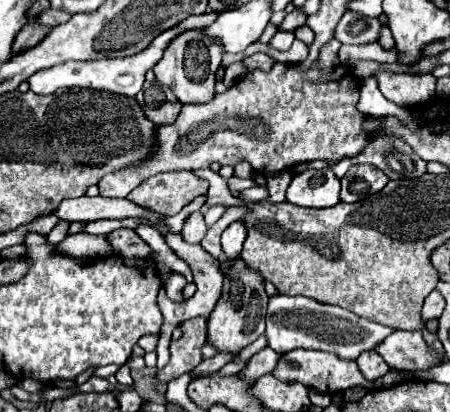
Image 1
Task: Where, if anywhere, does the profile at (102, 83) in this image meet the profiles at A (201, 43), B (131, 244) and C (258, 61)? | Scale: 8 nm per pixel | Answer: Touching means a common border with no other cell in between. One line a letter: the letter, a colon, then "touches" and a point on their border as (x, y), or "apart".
A: touches (172, 39)
B: apart
C: apart

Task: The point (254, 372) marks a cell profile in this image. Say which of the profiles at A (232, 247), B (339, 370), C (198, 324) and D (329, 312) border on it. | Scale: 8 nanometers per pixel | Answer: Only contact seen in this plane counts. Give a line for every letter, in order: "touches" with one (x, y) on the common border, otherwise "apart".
A: apart
B: touches (276, 363)
C: apart
D: touches (273, 350)

